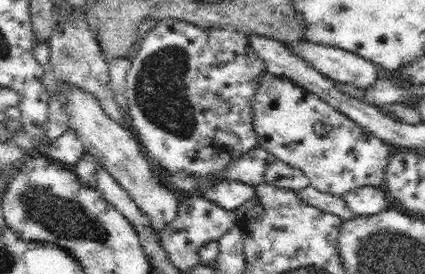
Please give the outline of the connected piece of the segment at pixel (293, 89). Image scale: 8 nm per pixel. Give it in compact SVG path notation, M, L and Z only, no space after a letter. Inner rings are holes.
M264 71L258 81L258 91L251 100L255 131L259 136L259 147L268 151L283 163L300 169L310 180L310 186L320 192L334 196L344 196L350 191L365 186L383 187L386 180L386 167L393 147L376 135L352 121L346 114L328 105L316 94L294 83L291 79L276 76Z

